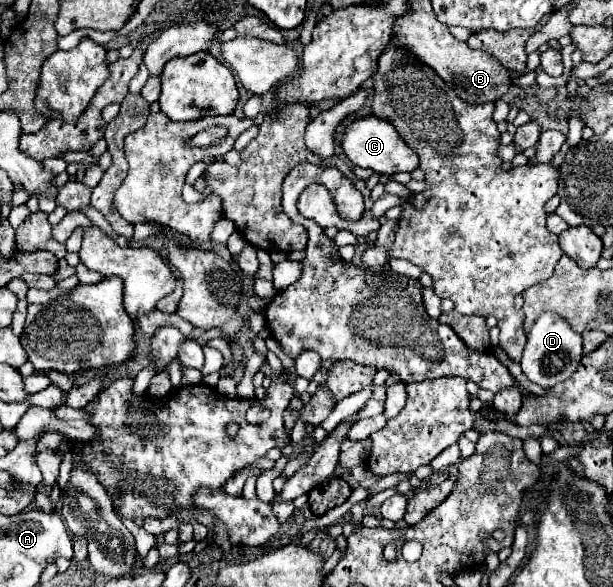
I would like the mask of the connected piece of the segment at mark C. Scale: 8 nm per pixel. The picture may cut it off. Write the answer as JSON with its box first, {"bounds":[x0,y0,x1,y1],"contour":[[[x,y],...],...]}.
{"bounds":[341,115,419,175],"contour":[[[373,115],[355,119],[351,125],[347,125],[347,129],[343,131],[341,147],[343,147],[345,157],[353,165],[373,169],[379,175],[393,175],[393,173],[399,173],[399,171],[411,173],[413,169],[417,169],[417,163],[419,163],[417,155],[413,155],[413,149],[397,135],[397,131],[391,127],[391,123],[381,121]]]}

